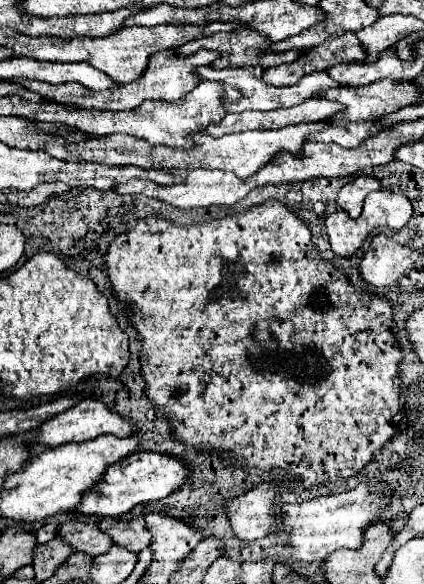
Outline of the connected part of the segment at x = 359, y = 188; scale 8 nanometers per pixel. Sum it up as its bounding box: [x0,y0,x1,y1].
[337,177,381,219]

